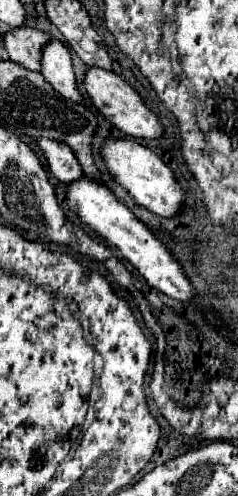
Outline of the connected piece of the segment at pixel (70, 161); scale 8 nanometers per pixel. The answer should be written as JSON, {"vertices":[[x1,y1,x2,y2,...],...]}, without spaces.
{"vertices":[[42,138,38,140,38,146,42,148,46,160,48,160,48,168,50,172,64,184,72,184,78,178,84,176,82,166,78,162,78,158,74,156,72,148,68,148,62,142,50,140,50,138]]}

